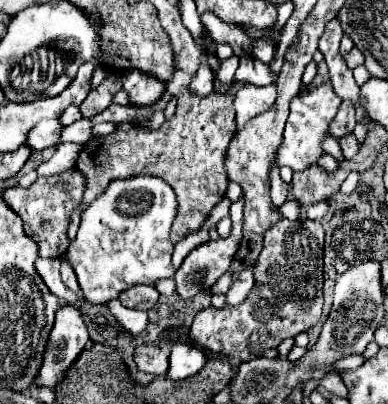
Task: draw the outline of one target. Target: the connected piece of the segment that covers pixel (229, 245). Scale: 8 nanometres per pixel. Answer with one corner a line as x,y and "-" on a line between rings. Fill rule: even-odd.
244,195
232,203
232,209
230,209
230,215
232,215
232,235
228,239
218,239
218,241
208,241
200,247
196,247
194,251
188,253
188,257
184,259
182,267
176,271
174,275
174,281
176,281
176,291
182,299
192,299
194,295
206,291
208,287
212,287
232,265
232,259
238,251
238,243
242,239
242,217
244,217

